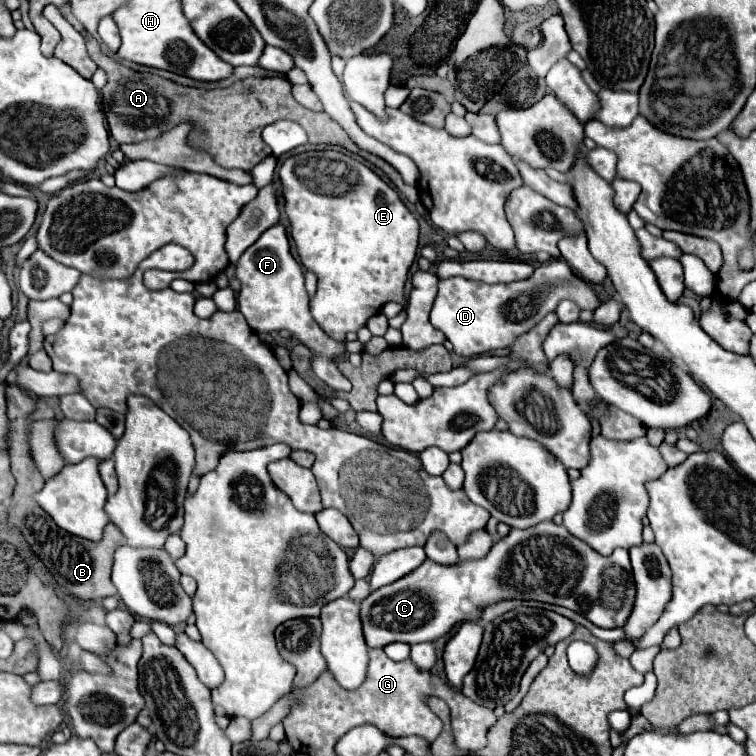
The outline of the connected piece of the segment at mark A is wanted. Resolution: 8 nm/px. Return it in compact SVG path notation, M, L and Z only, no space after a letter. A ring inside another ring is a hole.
M85 32L85 40L87 40L87 52L89 52L91 60L107 74L107 84L101 90L101 98L103 98L101 106L103 106L105 118L109 122L109 132L119 144L157 138L163 132L167 132L169 128L173 128L175 124L185 120L185 122L197 124L201 128L201 134L199 132L189 134L191 146L205 148L215 158L215 162L221 164L223 168L241 168L241 170L251 172L265 156L271 154L271 148L261 138L261 130L267 124L273 124L277 120L293 120L305 128L311 144L337 144L349 152L363 156L367 162L371 162L379 170L383 170L409 202L415 204L419 200L417 188L401 182L401 174L391 164L387 164L383 158L379 158L367 150L361 150L327 112L313 112L313 110L303 108L291 96L291 84L287 78L243 78L229 88L201 90L201 88L181 86L181 84L177 84L173 80L165 80L157 74L133 72L131 68L101 54L99 42L95 38L91 38L89 32ZM243 86L249 86L251 92L241 94Z

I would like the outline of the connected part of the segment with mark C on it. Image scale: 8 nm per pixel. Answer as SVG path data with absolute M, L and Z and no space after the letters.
M541 522L527 530L511 530L509 536L493 544L489 554L481 560L467 560L459 562L457 566L439 566L431 560L425 560L425 564L417 568L417 572L411 572L409 576L403 576L401 580L389 586L371 592L361 602L359 616L363 624L363 636L369 648L383 648L391 642L417 644L445 636L459 622L477 620L485 604L503 598L559 604L585 616L599 628L625 626L635 604L635 582L631 580L629 552L617 548L611 556L601 556L593 552L587 544L581 544L581 540L577 540L575 536L569 536L563 526L557 526L553 522Z

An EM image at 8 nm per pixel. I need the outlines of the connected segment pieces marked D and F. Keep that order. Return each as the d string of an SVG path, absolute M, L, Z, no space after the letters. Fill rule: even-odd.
M561 258L537 266L527 280L509 284L483 284L465 278L447 278L439 282L439 294L431 310L431 324L453 344L455 354L473 358L497 348L507 348L519 334L543 320L545 314L555 312L561 300L571 300L581 310L595 310L601 304L593 288Z
M281 224L269 228L249 250L243 252L243 256L235 264L235 278L241 282L237 302L247 324L257 332L289 330L295 340L299 340L311 350L313 374L335 392L349 392L351 384L339 372L335 362L339 356L347 352L347 348L343 342L325 336L325 332L321 332L321 328L315 322L311 322L309 306L307 306L307 290L303 284L303 270L297 264L297 260L291 256L289 240Z

